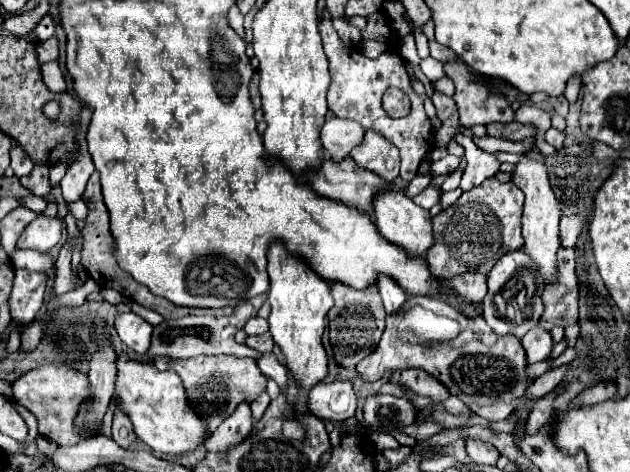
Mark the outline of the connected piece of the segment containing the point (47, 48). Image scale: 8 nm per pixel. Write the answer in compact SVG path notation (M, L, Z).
M52 36L44 42L38 42L38 60L44 64L44 62L50 62L50 60L58 60L58 38Z

